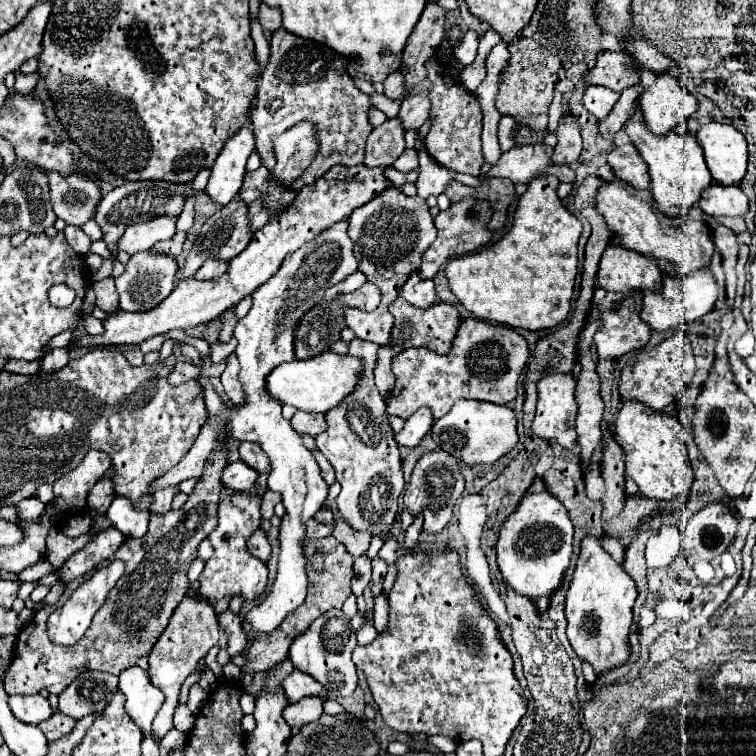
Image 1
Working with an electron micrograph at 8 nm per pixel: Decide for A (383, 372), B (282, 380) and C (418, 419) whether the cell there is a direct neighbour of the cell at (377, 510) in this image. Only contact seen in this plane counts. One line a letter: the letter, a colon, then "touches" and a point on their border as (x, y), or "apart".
A: touches (373, 374)
B: touches (359, 382)
C: touches (395, 440)

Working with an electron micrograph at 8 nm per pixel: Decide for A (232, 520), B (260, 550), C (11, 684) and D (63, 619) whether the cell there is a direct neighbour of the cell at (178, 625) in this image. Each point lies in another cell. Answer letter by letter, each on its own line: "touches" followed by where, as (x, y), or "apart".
A: touches (207, 599)
B: apart
C: touches (168, 622)
D: apart

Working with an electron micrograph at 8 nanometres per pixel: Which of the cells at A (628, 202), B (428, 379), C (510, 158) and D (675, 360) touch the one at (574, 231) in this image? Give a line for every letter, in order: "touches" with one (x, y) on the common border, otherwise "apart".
A: apart
B: touches (493, 322)
C: touches (554, 176)
D: apart

